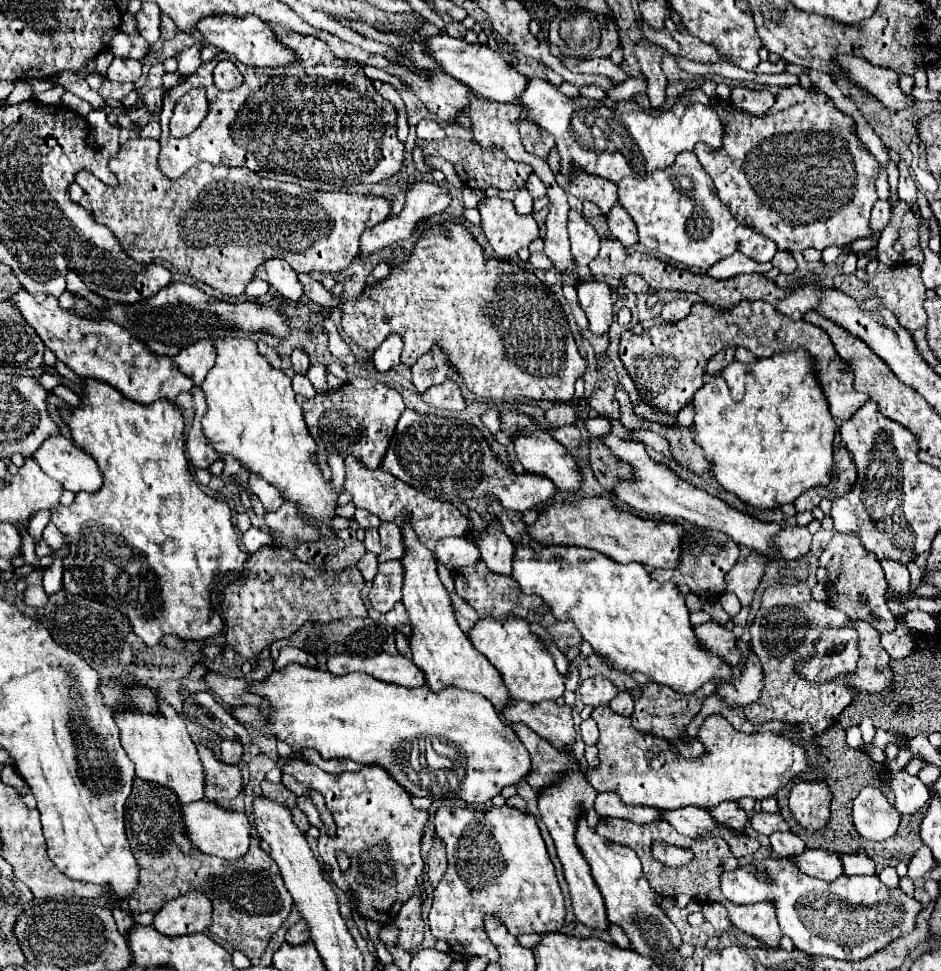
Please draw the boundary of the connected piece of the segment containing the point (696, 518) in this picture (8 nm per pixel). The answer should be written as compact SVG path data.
M607 435L607 437L601 437L601 439L603 439L603 443L607 443L607 447L611 449L611 453L617 459L623 459L623 461L631 463L633 469L635 469L637 481L635 483L619 483L615 487L617 499L621 499L623 503L631 505L635 511L649 513L649 515L661 515L665 519L667 517L671 517L671 519L685 519L685 521L697 523L701 527L727 533L731 539L735 539L735 543L741 543L741 545L749 547L751 551L759 551L761 555L775 555L775 547L771 547L771 539L775 539L775 535L781 531L779 523L759 521L757 517L737 511L735 507L731 507L723 499L719 499L715 495L709 495L707 491L691 485L689 481L683 481L681 477L677 477L665 465L655 463L649 457L649 453L647 453L643 443L621 441L615 435Z

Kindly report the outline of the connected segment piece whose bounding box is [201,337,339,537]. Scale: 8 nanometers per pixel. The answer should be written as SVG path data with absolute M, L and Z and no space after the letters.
M213 337L213 341L215 341L217 359L201 385L201 389L205 391L205 397L207 397L207 413L201 421L205 437L215 447L215 451L219 451L221 455L233 455L249 471L261 475L271 485L279 487L283 491L285 499L295 501L299 505L301 513L325 521L323 529L321 529L321 537L333 535L333 529L329 527L329 519L335 515L339 487L333 487L331 483L327 483L321 477L319 467L311 463L311 453L317 447L307 431L301 407L295 401L295 391L291 389L291 379L283 371L275 371L267 363L267 359L259 353L255 341L251 341L247 337Z

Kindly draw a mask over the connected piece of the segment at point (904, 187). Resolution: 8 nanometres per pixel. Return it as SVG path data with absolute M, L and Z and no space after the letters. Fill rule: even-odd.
M901 161L901 165L899 165L899 171L901 171L901 177L899 177L899 197L907 203L907 205L911 205L913 209L917 209L917 201L915 201L915 191L917 191L917 187L915 187L915 181L909 177L909 169L907 169L907 165Z

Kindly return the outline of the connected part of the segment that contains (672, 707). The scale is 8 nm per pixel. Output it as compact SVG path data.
M645 683L643 685L643 697L635 703L631 723L635 729L639 729L643 733L667 737L673 745L677 745L677 749L687 749L693 745L693 739L687 735L687 725L699 713L703 699L707 695L711 695L713 691L715 691L715 683L705 683L699 691L695 691L691 695L679 695L677 691L671 691L669 687L663 687L659 683Z

